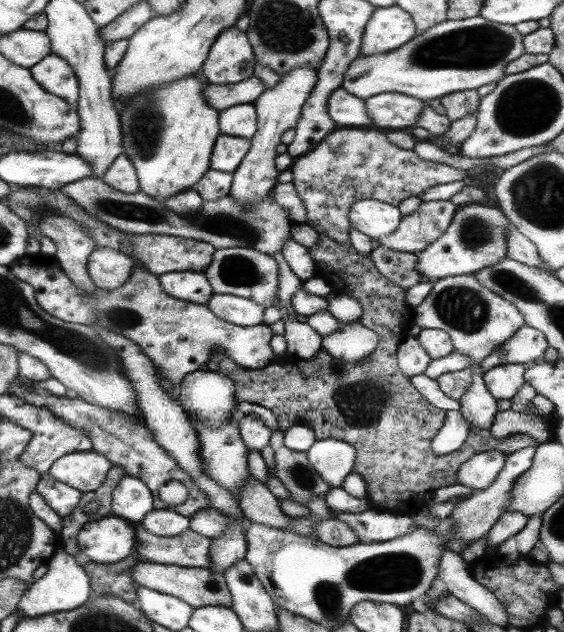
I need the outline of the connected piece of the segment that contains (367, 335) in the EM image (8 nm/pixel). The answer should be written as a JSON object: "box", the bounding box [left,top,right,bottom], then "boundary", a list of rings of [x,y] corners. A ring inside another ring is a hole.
{"box":[322,322,379,364],"boundary":[[[359,322],[339,324],[339,330],[322,337],[322,350],[332,358],[341,358],[347,364],[355,364],[367,358],[376,348],[379,335]]]}

